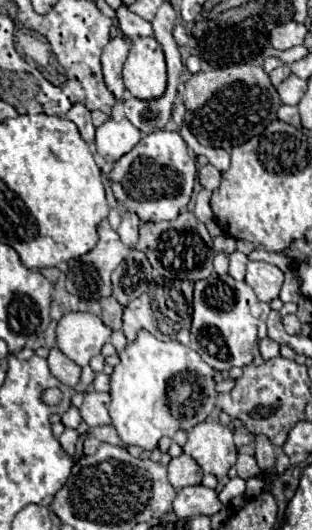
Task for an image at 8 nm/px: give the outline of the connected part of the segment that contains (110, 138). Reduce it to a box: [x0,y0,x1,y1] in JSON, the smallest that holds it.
[96,119,142,163]

